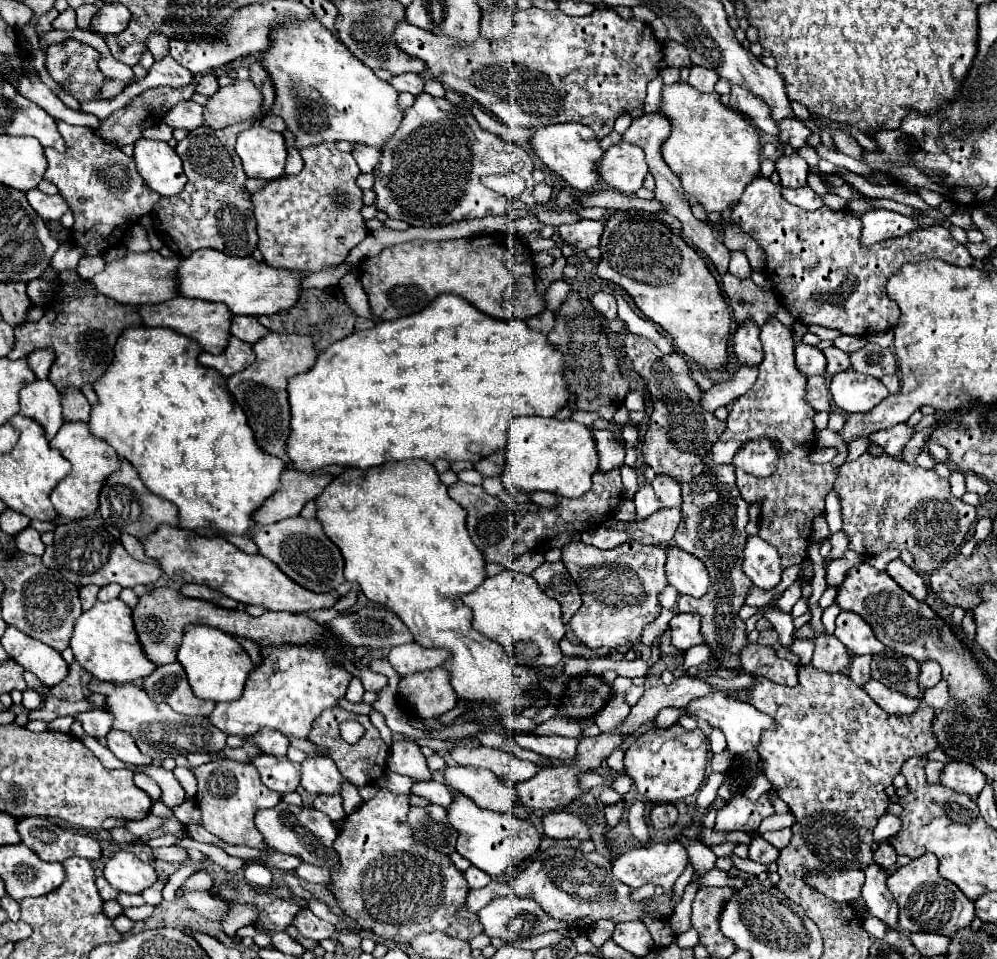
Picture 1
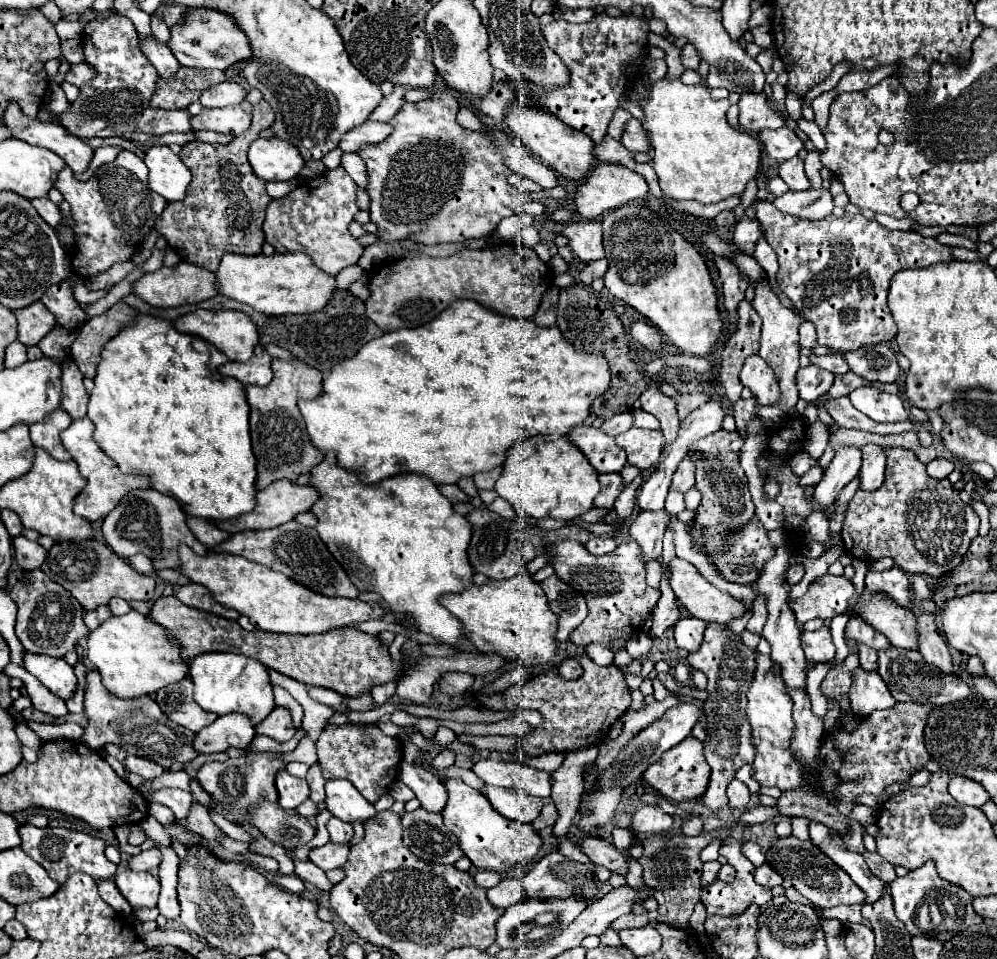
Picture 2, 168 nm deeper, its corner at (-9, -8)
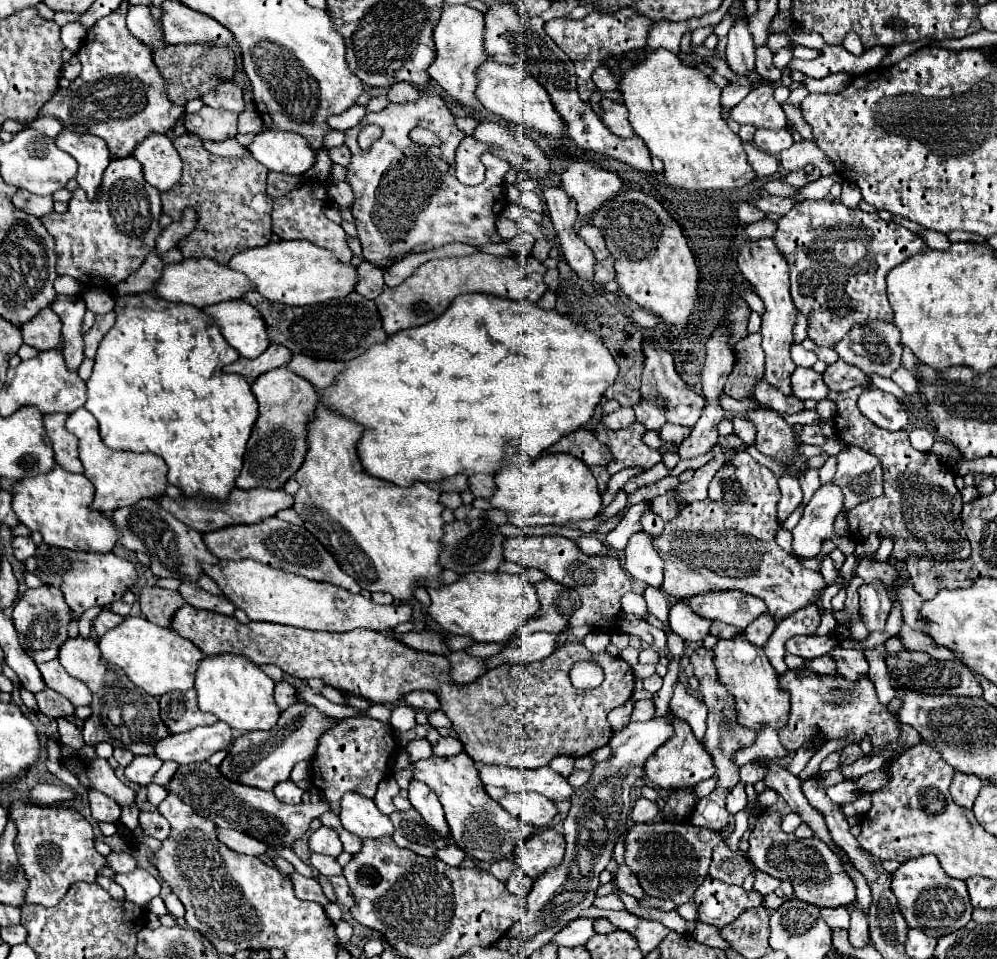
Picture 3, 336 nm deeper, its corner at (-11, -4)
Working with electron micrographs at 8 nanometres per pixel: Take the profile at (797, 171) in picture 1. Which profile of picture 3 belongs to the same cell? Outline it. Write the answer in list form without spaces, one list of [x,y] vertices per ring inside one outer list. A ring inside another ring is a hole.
[[[805,139],[801,143],[793,143],[787,151],[781,151],[779,161],[785,171],[795,171],[805,165],[815,165],[820,169],[822,176],[835,172],[833,162],[823,155],[823,151],[815,145],[815,141],[805,141]],[[823,157],[826,158],[826,161],[823,160]]]

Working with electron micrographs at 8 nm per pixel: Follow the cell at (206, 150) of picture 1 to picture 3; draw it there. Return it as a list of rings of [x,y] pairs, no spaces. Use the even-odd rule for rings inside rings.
[[[185,133],[173,139],[173,147],[177,149],[183,161],[183,175],[177,185],[161,193],[163,213],[167,213],[173,221],[179,221],[183,209],[197,209],[197,229],[179,241],[179,249],[183,257],[211,257],[217,263],[227,265],[233,255],[267,245],[271,239],[271,199],[265,193],[265,177],[267,167],[257,163],[251,155],[235,159],[235,157],[217,157],[209,153],[201,139]]]

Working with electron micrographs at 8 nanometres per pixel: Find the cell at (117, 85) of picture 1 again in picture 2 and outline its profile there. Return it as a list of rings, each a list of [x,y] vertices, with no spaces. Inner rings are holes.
[[[111,15],[103,21],[91,21],[85,25],[81,37],[85,49],[85,61],[95,67],[97,77],[93,83],[81,87],[77,101],[69,111],[61,113],[61,125],[69,133],[79,137],[115,137],[123,131],[143,131],[153,135],[163,133],[189,133],[191,113],[151,109],[149,99],[157,87],[157,71],[139,49],[139,37],[125,15]]]

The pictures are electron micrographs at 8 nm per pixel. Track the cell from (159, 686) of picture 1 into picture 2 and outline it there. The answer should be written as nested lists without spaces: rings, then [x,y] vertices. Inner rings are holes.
[[[189,677],[181,679],[177,683],[171,683],[167,687],[161,687],[157,691],[155,701],[169,719],[173,719],[175,723],[179,723],[181,727],[187,727],[191,731],[199,731],[217,719],[215,713],[203,711],[195,703],[193,681]]]

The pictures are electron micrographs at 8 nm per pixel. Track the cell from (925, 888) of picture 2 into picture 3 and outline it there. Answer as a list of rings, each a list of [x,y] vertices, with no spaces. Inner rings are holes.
[[[935,855],[915,857],[905,861],[893,875],[891,875],[891,891],[897,897],[899,911],[905,917],[911,929],[921,929],[931,937],[943,937],[951,931],[965,927],[971,921],[971,899],[967,895],[965,881],[951,879],[941,871]]]

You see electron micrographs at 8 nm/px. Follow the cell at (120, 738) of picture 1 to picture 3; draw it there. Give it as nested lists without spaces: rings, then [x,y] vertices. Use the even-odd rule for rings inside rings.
[[[153,755],[151,757],[135,757],[127,767],[125,767],[125,777],[135,783],[135,785],[141,785],[141,787],[147,787],[153,783],[153,777],[155,773],[159,771],[161,767],[161,759],[155,759]]]

